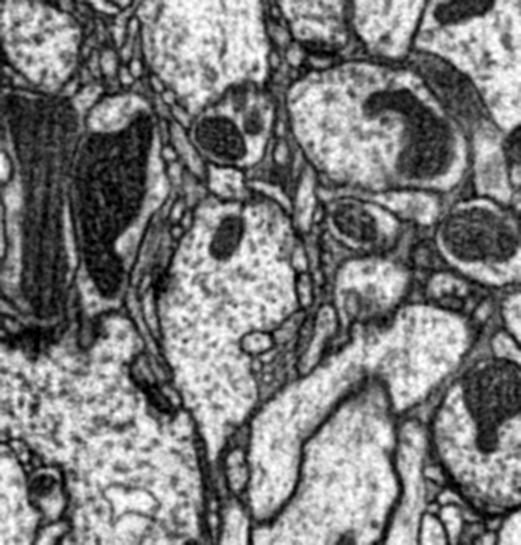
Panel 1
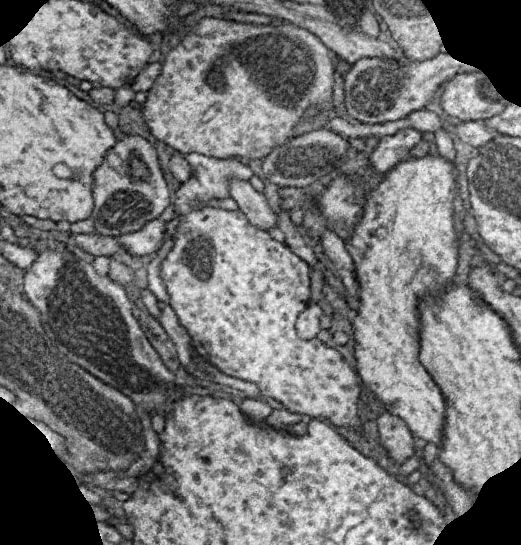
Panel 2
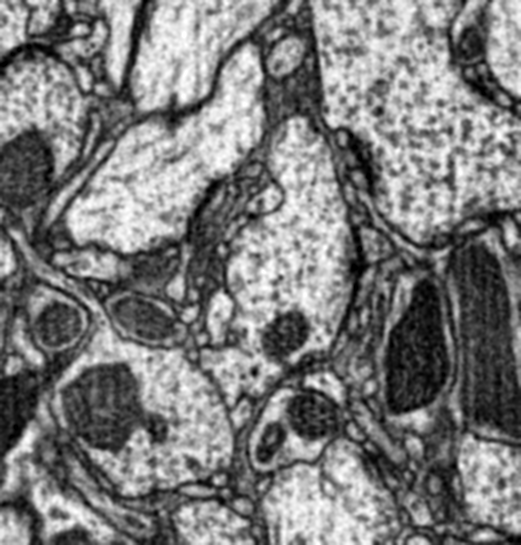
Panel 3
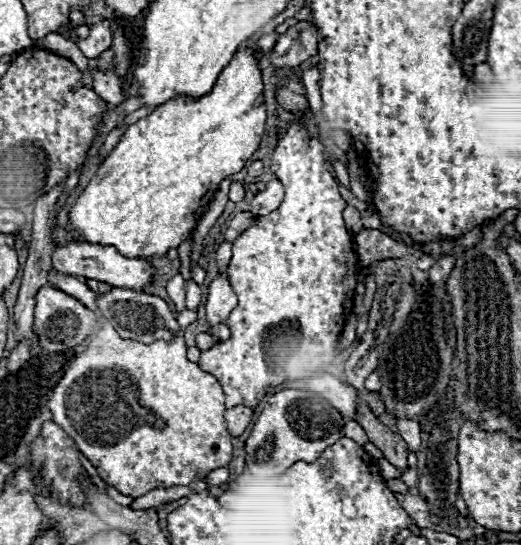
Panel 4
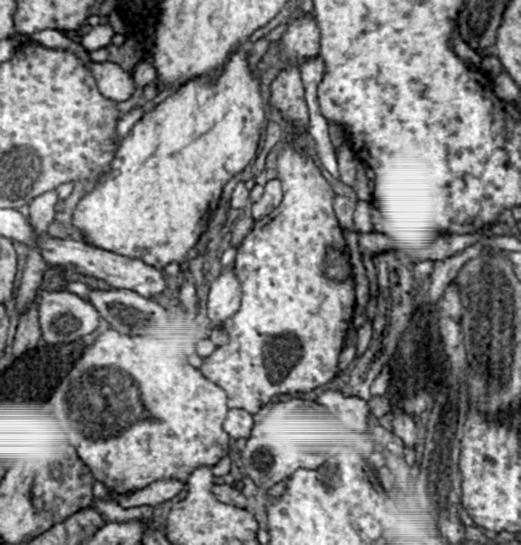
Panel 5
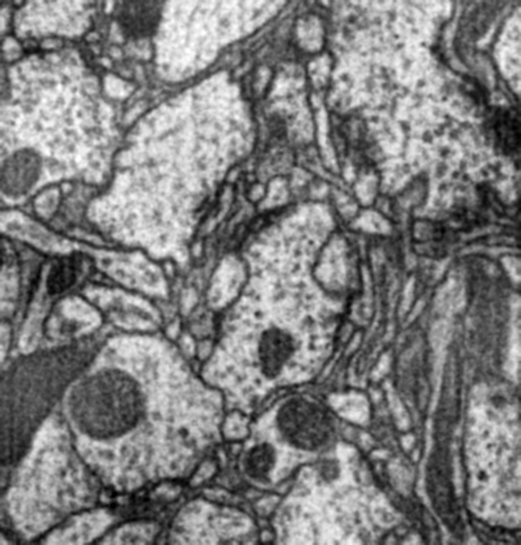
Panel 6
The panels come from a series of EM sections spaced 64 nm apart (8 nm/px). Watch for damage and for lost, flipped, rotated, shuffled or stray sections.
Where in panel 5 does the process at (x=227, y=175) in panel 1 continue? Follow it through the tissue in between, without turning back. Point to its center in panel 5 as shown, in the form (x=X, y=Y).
(x=352, y=412)

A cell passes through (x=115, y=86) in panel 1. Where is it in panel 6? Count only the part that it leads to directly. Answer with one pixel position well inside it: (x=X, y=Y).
(x=403, y=423)

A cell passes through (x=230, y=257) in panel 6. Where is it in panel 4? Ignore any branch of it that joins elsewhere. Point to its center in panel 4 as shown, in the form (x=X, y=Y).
(x=222, y=301)

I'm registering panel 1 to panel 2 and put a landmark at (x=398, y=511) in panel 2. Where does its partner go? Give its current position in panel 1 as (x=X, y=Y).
(x=182, y=529)

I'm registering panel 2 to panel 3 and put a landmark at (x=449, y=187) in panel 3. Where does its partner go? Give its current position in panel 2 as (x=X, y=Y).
(x=188, y=466)

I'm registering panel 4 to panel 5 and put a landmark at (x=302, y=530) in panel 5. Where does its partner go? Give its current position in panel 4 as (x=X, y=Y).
(x=301, y=525)

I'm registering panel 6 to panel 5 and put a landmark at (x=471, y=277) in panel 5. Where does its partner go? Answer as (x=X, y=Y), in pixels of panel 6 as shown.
(x=466, y=275)

